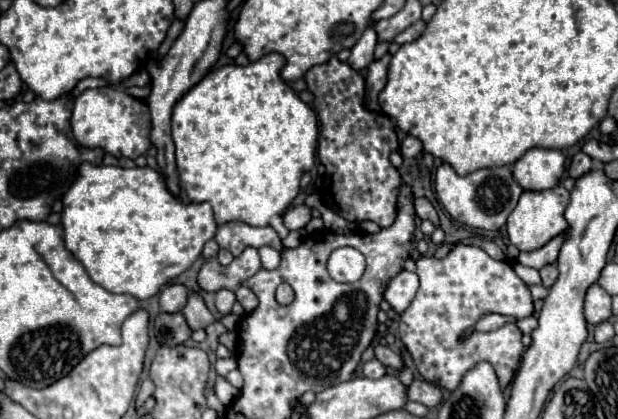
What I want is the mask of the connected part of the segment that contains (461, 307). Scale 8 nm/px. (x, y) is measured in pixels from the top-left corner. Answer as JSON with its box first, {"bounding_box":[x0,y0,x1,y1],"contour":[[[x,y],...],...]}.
{"bounding_box":[399,246,533,392],"contour":[[[457,246],[445,258],[437,260],[433,256],[421,256],[417,260],[419,290],[401,314],[399,336],[409,350],[417,370],[427,382],[453,392],[465,372],[477,366],[481,360],[495,368],[501,390],[505,390],[519,370],[525,346],[521,342],[521,330],[517,324],[505,324],[499,330],[479,334],[471,332],[463,338],[465,330],[473,328],[477,318],[487,312],[499,312],[513,316],[515,320],[533,314],[533,300],[529,288],[513,272],[513,266],[505,260],[493,260],[487,252],[477,246]]]}

